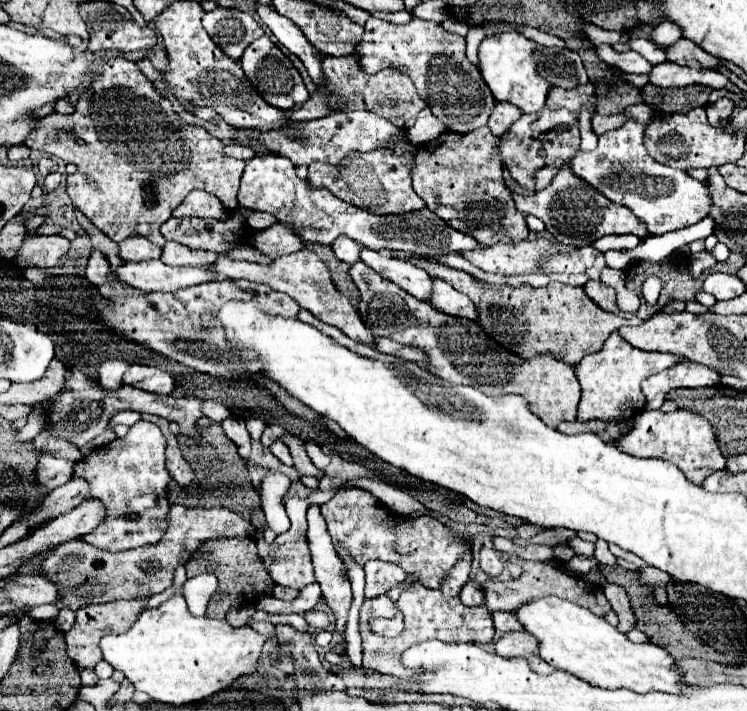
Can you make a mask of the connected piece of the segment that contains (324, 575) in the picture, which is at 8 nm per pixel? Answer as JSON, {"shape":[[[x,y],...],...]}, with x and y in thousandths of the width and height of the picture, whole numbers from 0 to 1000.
{"shape":[[[415,710],[412,713],[412,767],[415,767],[415,775],[418,775],[418,789],[420,789],[420,800],[423,800],[423,814],[431,826],[431,837],[439,848],[439,854],[447,859],[447,868],[450,868],[450,890],[455,890],[458,902],[452,907],[444,910],[444,918],[452,918],[452,921],[461,921],[463,918],[463,896],[461,896],[461,887],[463,887],[463,873],[466,873],[466,859],[469,859],[469,851],[471,851],[471,828],[469,828],[469,817],[461,812],[458,806],[458,789],[442,761],[442,752],[439,752],[439,744],[436,744],[436,736],[434,736],[434,727],[428,724],[428,713],[426,710]]]}

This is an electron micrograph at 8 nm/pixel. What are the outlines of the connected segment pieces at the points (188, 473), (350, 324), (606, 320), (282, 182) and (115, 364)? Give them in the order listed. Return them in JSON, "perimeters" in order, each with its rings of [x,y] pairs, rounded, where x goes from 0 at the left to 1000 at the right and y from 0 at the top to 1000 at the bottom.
{"perimeters":[[[[195,581],[189,582],[189,589],[203,592],[214,599],[225,623],[222,630],[222,658],[242,686],[246,688],[252,685],[258,678],[260,665],[241,636],[237,616],[230,612],[226,603],[226,594],[220,588]]],[[[404,350],[396,353],[391,359],[380,359],[375,364],[369,364],[364,373],[345,373],[345,370],[332,370],[332,367],[311,367],[305,361],[292,361],[284,373],[284,378],[289,384],[295,384],[295,392],[332,392],[340,398],[351,398],[364,404],[367,409],[383,412],[388,415],[404,435],[412,435],[420,446],[426,446],[428,451],[452,460],[461,471],[466,471],[474,480],[490,482],[501,488],[501,471],[495,468],[495,463],[482,451],[479,437],[469,429],[469,423],[450,409],[439,376],[434,373],[434,367],[428,367],[423,361],[420,353],[415,350]]],[[[552,361],[554,373],[570,378],[576,390],[589,390],[597,398],[602,398],[616,412],[624,412],[632,426],[640,432],[640,454],[667,485],[680,491],[683,496],[699,499],[699,502],[723,502],[736,499],[744,502],[760,513],[774,513],[779,502],[790,496],[801,496],[814,477],[814,471],[830,460],[838,457],[838,449],[806,437],[784,412],[779,404],[768,404],[760,398],[739,395],[731,404],[715,406],[710,401],[701,404],[680,404],[680,401],[656,401],[648,395],[635,392],[632,387],[565,364]]],[[[353,215],[340,218],[329,226],[324,243],[324,257],[319,269],[321,291],[337,297],[353,297],[372,305],[372,314],[394,319],[394,325],[415,342],[444,345],[452,331],[466,331],[487,349],[506,353],[509,350],[538,350],[560,359],[592,359],[592,356],[621,356],[645,350],[645,345],[624,328],[613,328],[600,314],[589,311],[576,294],[562,294],[535,302],[501,302],[469,286],[450,280],[436,266],[418,266],[412,255],[402,252],[394,241],[391,226],[383,221]]],[[[150,505],[150,508],[139,508],[134,513],[134,541],[139,547],[147,547],[147,550],[155,550],[161,547],[163,541],[163,527],[166,522],[171,519],[171,511],[169,508],[161,508],[161,505]]]]}

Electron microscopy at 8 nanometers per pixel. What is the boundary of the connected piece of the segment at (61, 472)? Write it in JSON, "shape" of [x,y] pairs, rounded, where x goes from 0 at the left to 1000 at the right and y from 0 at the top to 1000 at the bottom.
{"shape":[[[56,640],[48,651],[48,677],[59,682],[59,691],[70,691],[86,679],[94,677],[96,671],[96,648],[78,646],[70,640]]]}

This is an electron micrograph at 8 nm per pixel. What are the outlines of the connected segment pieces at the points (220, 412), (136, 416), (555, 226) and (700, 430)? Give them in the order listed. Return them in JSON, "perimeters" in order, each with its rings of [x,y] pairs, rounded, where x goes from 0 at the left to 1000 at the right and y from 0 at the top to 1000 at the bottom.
{"perimeters":[[[[278,563],[273,567],[272,581],[276,585],[296,585],[296,591],[309,586],[309,579],[297,568]]],[[[161,578],[161,581],[155,581],[153,586],[150,586],[150,592],[147,592],[147,598],[153,601],[153,598],[179,598],[182,592],[187,592],[187,581],[182,581],[182,578]]],[[[760,232],[750,238],[750,243],[739,252],[739,257],[728,269],[712,271],[707,277],[688,274],[688,283],[693,297],[699,297],[701,302],[718,302],[720,308],[726,308],[731,316],[731,325],[747,342],[760,347],[782,347],[787,345],[787,339],[798,339],[809,331],[846,328],[857,336],[865,333],[865,316],[846,297],[814,283],[803,269],[793,266],[793,260],[787,260],[784,255],[776,255],[776,249],[771,249],[766,238],[760,238]]],[[[859,578],[849,589],[846,606],[830,615],[827,632],[835,632],[843,640],[851,643],[870,643],[870,646],[889,646],[902,654],[908,654],[916,668],[932,679],[940,682],[940,677],[956,665],[972,657],[972,646],[961,632],[953,598],[934,581],[926,578],[900,578],[900,581],[886,581],[886,578]]]]}

